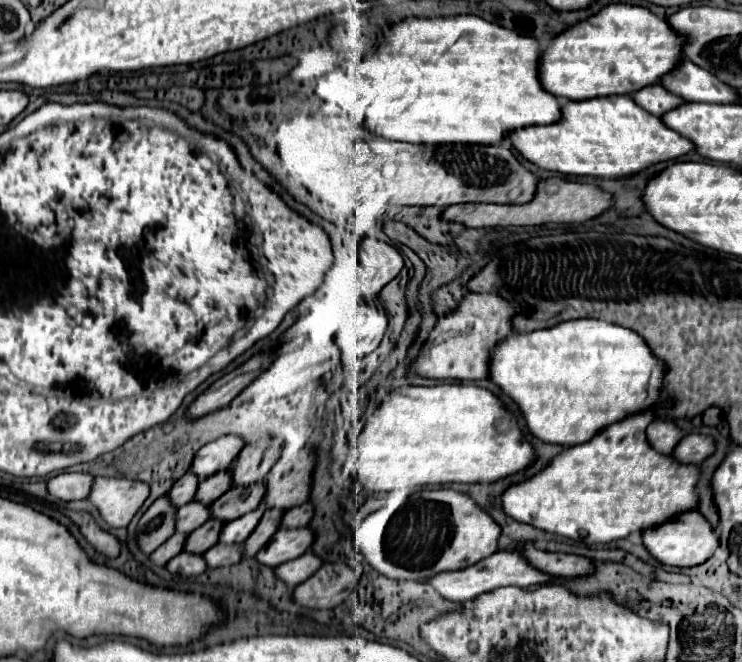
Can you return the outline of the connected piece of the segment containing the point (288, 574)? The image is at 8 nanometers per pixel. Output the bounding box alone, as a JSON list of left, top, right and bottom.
[274,552,322,586]

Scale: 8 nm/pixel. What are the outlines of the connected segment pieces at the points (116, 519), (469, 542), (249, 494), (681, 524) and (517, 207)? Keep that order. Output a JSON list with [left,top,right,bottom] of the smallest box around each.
[[88,478,150,528],[356,490,500,582],[210,484,264,522],[642,510,718,568],[442,178,612,228]]

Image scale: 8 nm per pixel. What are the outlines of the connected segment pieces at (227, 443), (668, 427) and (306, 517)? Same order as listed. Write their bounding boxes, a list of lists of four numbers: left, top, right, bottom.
[[188,434,242,480],[646,418,684,454],[280,502,314,528]]

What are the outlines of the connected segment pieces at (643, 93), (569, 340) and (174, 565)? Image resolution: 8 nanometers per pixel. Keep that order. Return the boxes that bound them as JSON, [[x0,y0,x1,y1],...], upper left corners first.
[[632,84,682,116],[488,318,664,446],[166,552,206,576]]

